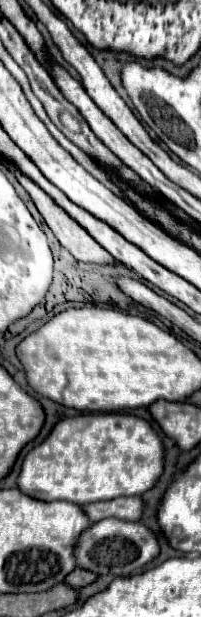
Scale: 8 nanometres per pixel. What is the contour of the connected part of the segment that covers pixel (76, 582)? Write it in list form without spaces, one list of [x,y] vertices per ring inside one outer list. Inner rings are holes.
[[[75,568],[73,574],[67,576],[65,582],[67,582],[69,586],[83,588],[83,586],[87,586],[87,584],[93,584],[97,578],[99,578],[99,574],[95,574],[95,572],[89,572],[89,570],[83,570],[83,568]]]

